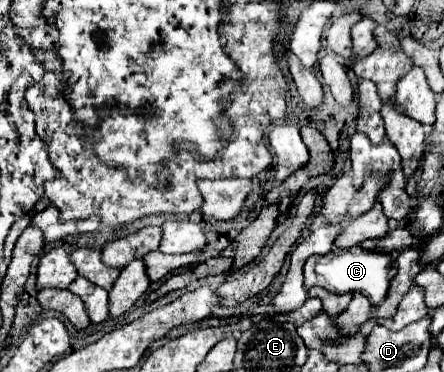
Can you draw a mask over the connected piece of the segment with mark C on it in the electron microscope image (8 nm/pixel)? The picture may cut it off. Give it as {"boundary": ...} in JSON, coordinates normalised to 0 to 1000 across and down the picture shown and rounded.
{"boundary":[[[802,659],[788,669],[752,669],[721,691],[716,685],[698,691],[685,712],[685,755],[689,755],[689,772],[716,766],[757,793],[815,788],[833,804],[838,820],[856,820],[856,809],[865,809],[865,798],[874,793],[883,718],[887,718],[887,685],[824,675],[811,659]]]}

